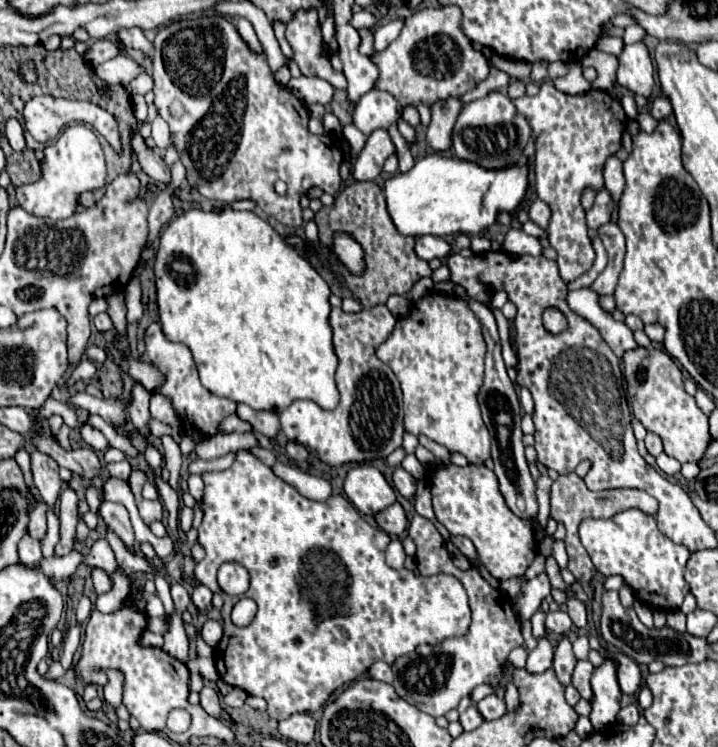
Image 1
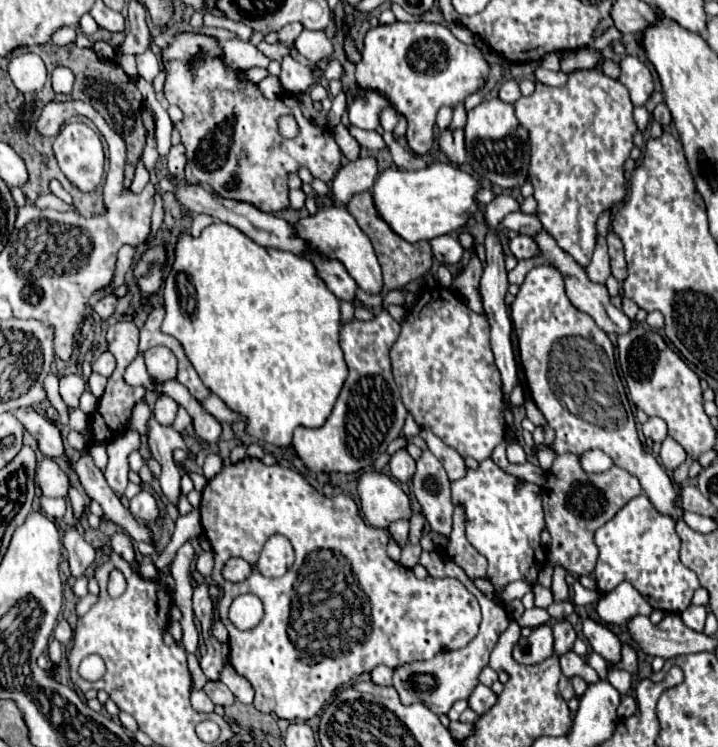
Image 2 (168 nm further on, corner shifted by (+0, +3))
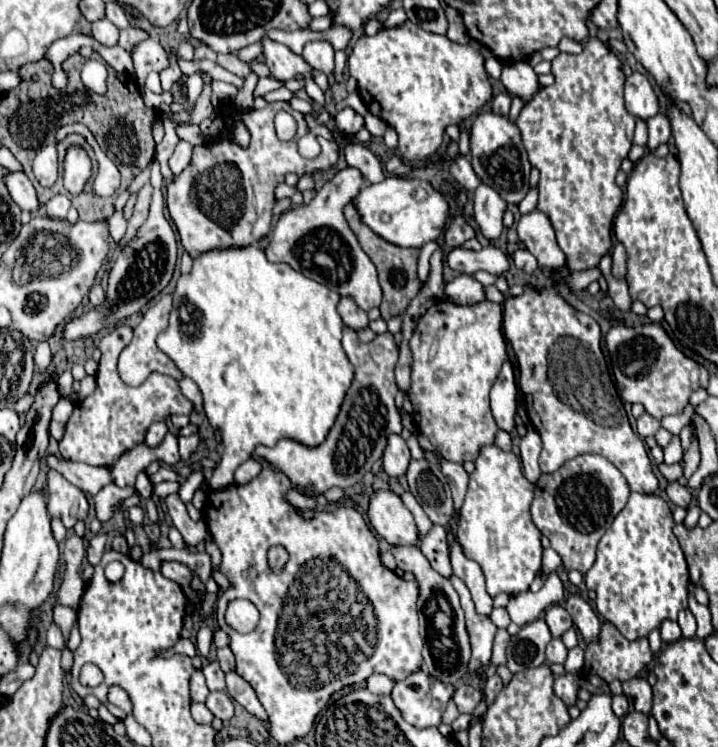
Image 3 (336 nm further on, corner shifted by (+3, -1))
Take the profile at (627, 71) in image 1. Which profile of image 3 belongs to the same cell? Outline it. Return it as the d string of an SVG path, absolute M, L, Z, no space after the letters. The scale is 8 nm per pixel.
M637 71L625 79L625 107L639 119L649 119L659 113L659 101L649 79Z

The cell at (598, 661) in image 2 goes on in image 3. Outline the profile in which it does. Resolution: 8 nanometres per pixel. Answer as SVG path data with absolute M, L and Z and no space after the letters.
M613 695L613 711L619 719L623 719L629 711L629 699L625 695Z

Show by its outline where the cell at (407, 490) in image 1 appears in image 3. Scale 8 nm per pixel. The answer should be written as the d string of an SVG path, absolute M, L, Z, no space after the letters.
M391 435L387 449L383 453L383 469L389 477L401 477L407 473L411 455L407 449L407 443L401 439L401 435Z

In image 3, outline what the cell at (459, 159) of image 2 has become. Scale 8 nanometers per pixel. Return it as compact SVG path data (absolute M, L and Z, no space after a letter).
M457 155L457 157L453 159L453 163L451 163L451 167L449 167L449 173L451 173L451 177L453 177L461 187L465 187L467 191L473 191L473 189L479 185L479 179L477 179L477 175L475 175L475 171L473 171L473 167L471 167L471 163L467 161L465 155Z

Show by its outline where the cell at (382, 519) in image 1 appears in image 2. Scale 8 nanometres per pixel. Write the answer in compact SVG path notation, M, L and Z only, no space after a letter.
M400 519L400 521L394 521L390 527L388 527L388 533L390 537L400 545L404 547L408 543L408 521Z

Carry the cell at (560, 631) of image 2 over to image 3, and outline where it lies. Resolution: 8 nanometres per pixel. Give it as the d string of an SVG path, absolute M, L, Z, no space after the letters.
M553 605L545 611L545 621L549 625L549 631L555 639L559 639L567 629L573 627L571 619L569 619L569 613L565 611L563 605Z

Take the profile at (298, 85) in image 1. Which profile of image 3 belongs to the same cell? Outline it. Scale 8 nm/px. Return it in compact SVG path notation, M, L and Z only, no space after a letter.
M263 39L263 47L265 47L265 63L271 69L273 77L279 81L289 81L293 79L297 73L309 75L311 67L299 57L295 55L289 47L275 43L271 39Z

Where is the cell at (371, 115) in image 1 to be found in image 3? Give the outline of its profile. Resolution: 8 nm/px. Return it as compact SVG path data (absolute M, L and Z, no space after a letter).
M351 107L341 109L341 111L337 113L337 117L335 117L335 123L337 123L339 131L343 131L345 135L355 135L355 133L365 125L363 117L361 117L357 111L353 111Z

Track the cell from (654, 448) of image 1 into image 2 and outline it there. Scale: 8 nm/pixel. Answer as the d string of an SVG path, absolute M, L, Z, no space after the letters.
M650 417L650 419L642 425L642 433L644 433L644 437L660 443L660 441L666 439L668 429L666 429L664 419L660 419L660 417Z

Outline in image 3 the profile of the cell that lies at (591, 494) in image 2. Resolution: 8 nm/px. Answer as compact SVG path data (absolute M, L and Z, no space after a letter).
M577 455L557 471L541 475L535 483L535 499L531 505L533 523L551 541L551 547L563 559L563 567L567 571L577 569L585 575L595 563L599 539L627 505L629 493L627 479L611 461L601 455Z

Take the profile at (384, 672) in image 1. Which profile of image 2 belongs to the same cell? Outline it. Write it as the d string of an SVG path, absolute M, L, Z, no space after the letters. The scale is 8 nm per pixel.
M380 665L376 669L372 669L372 681L376 685L392 685L392 669L386 665Z

